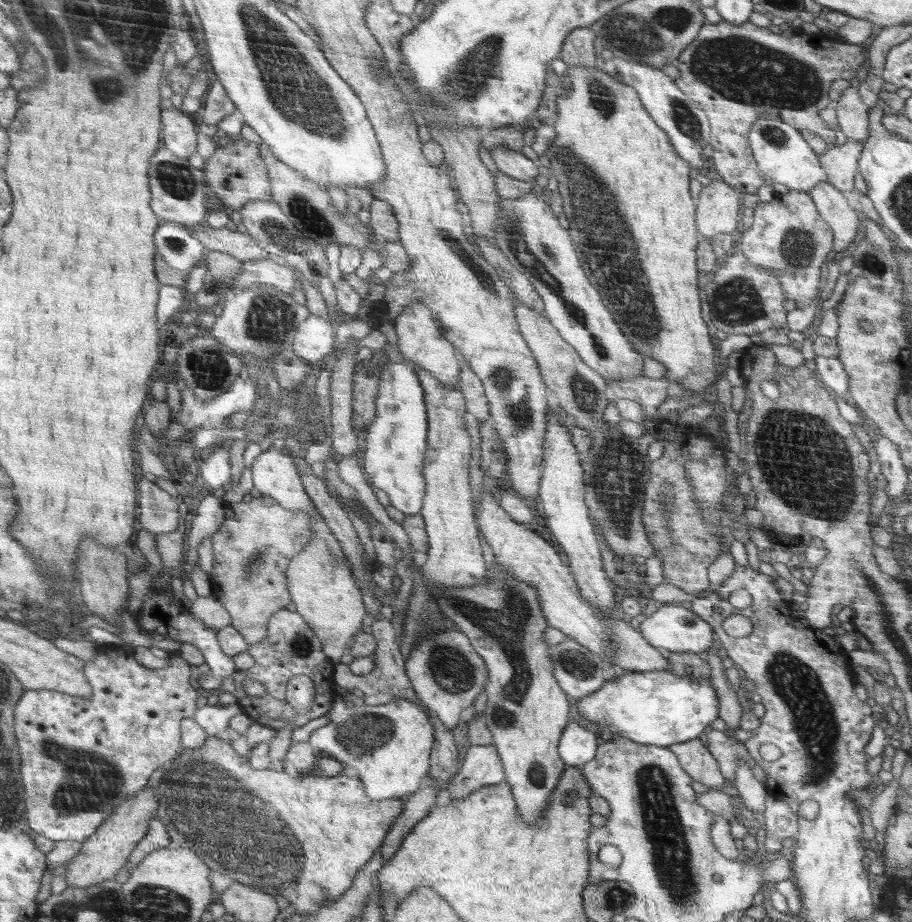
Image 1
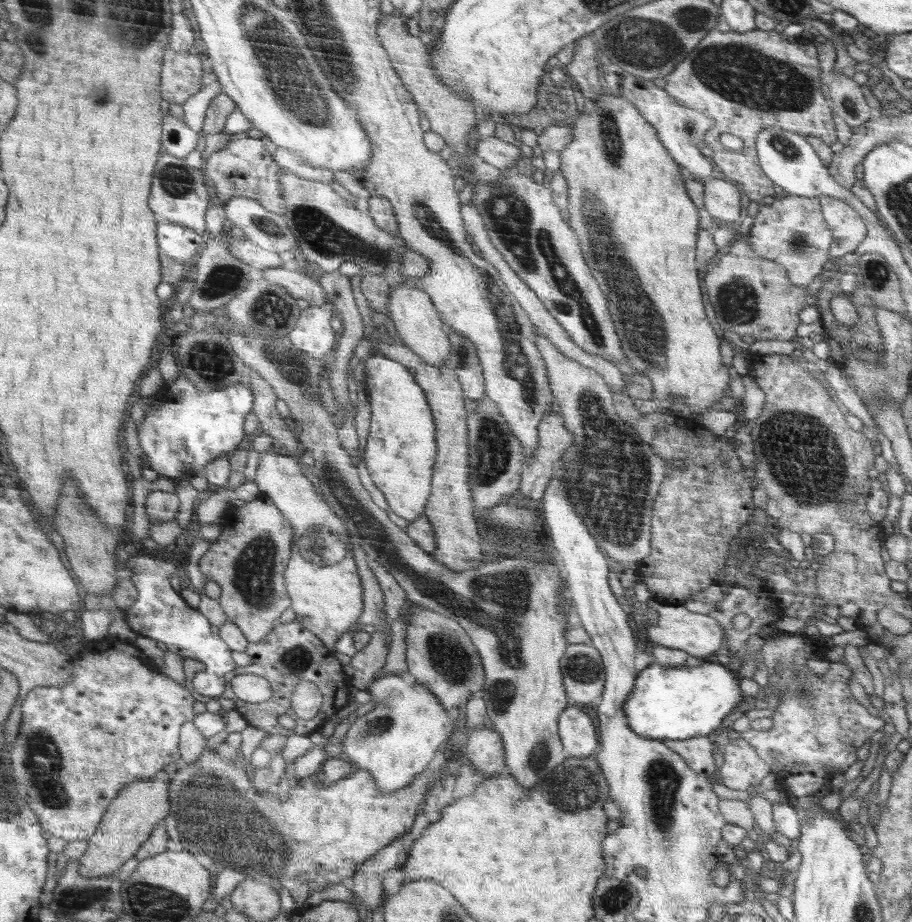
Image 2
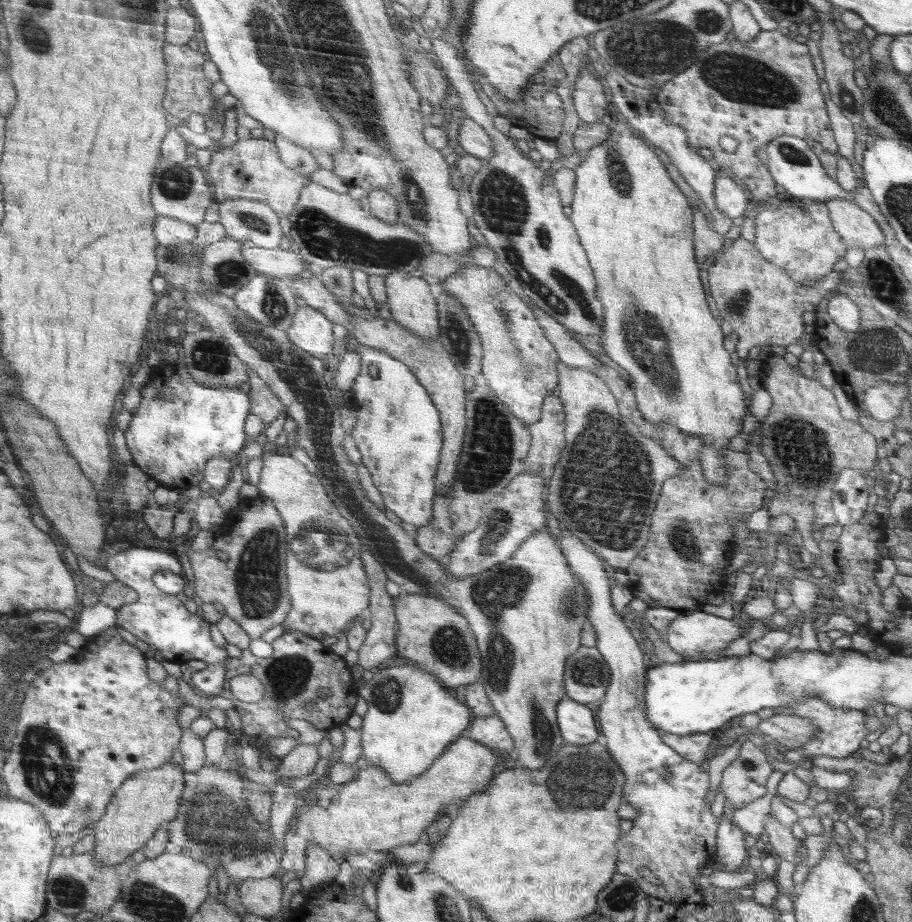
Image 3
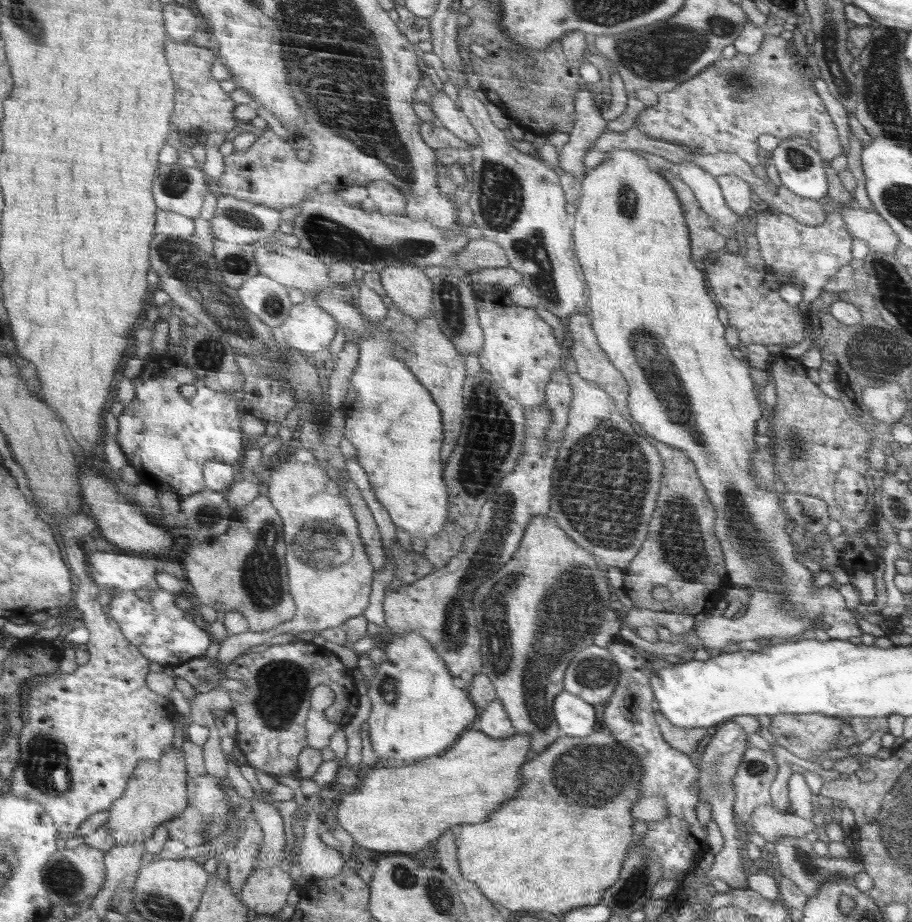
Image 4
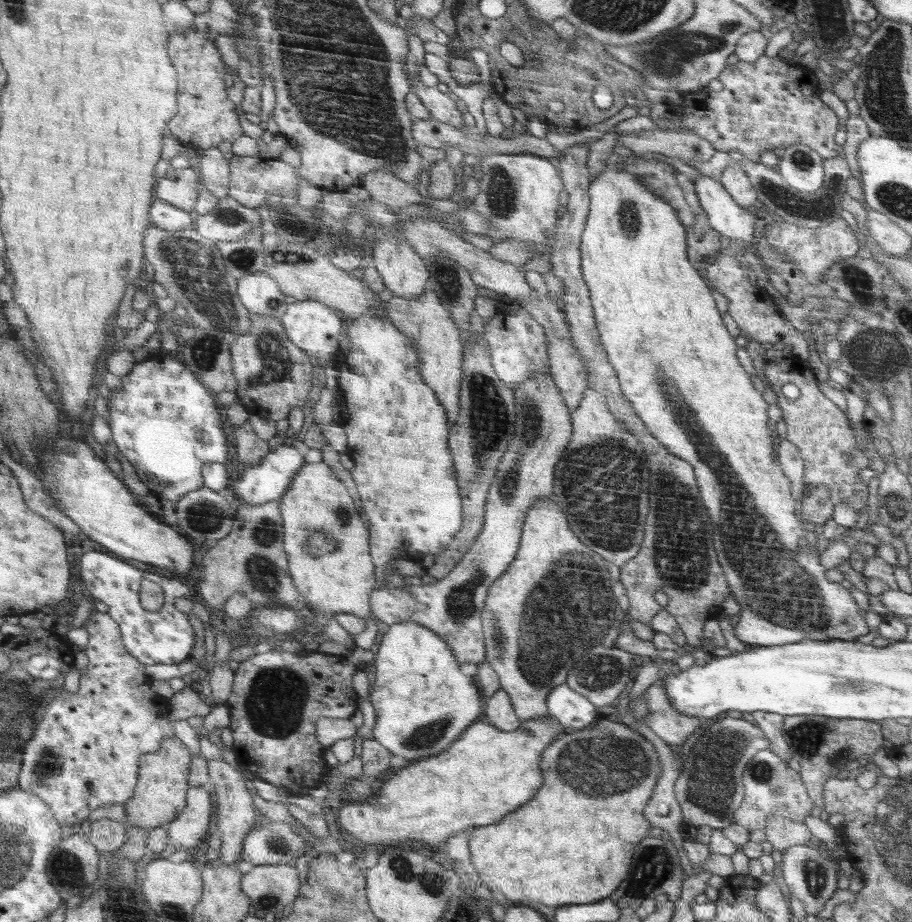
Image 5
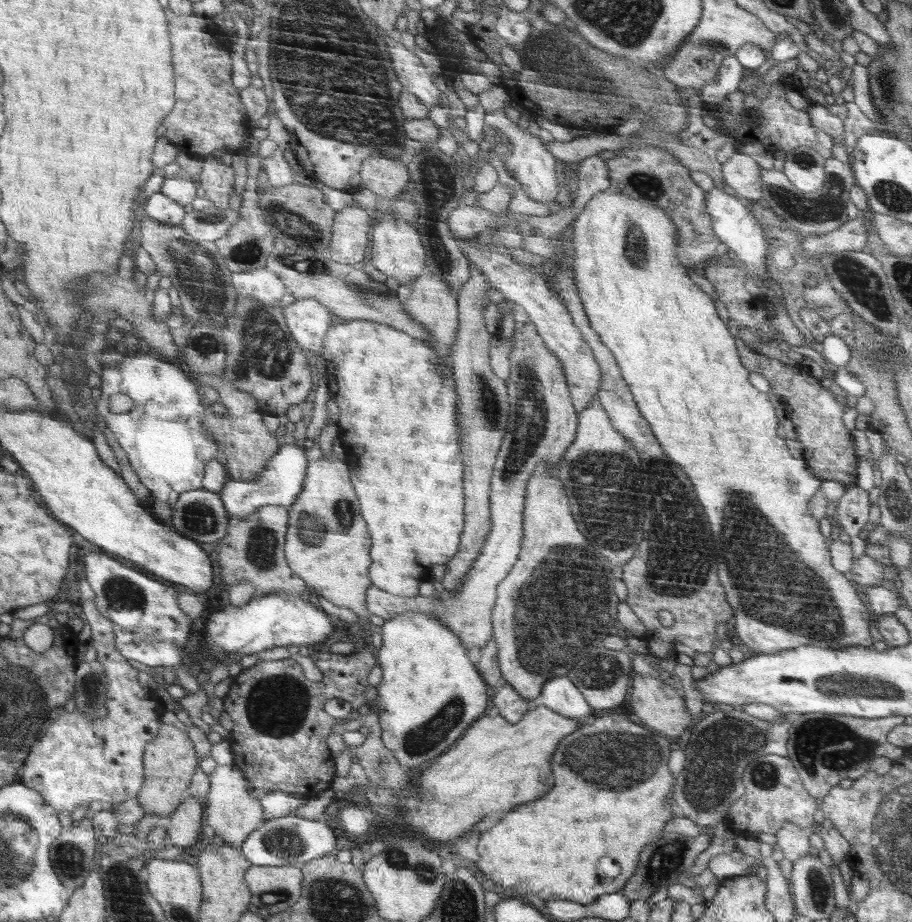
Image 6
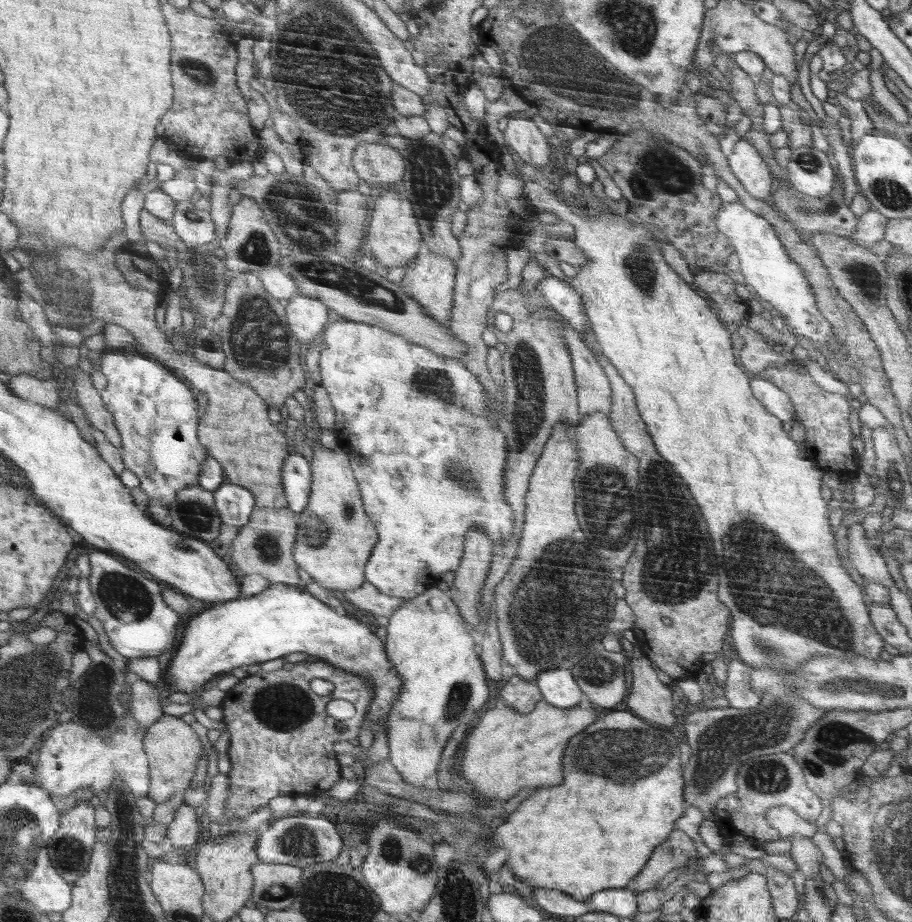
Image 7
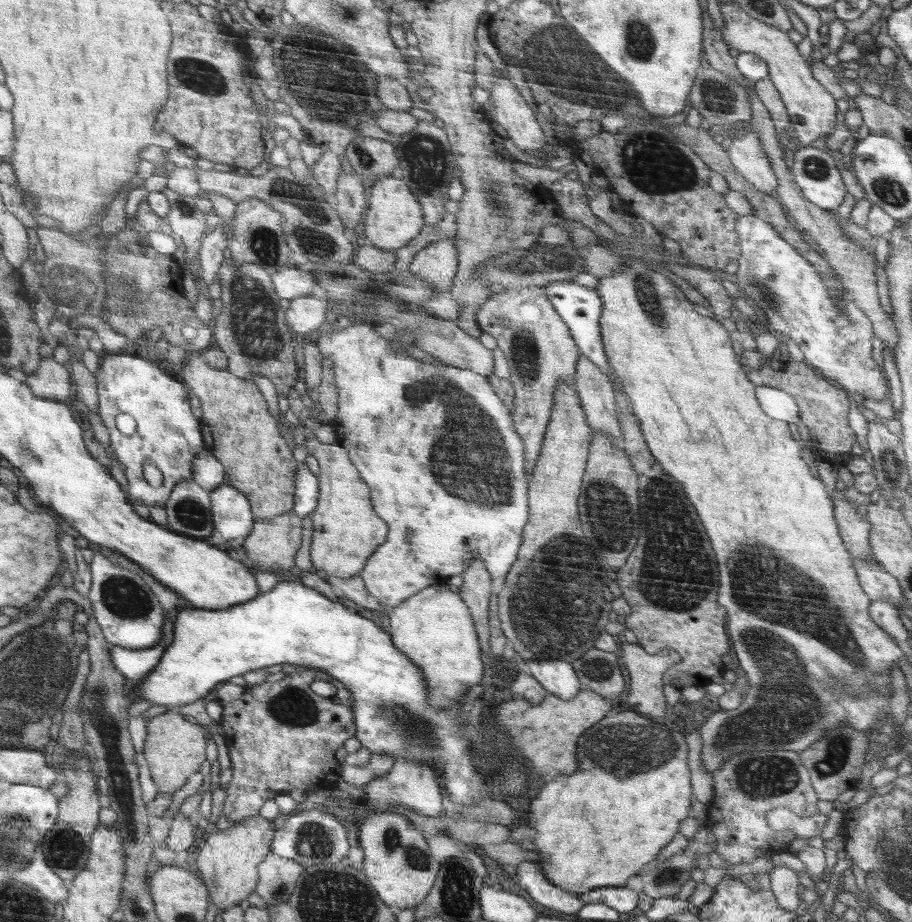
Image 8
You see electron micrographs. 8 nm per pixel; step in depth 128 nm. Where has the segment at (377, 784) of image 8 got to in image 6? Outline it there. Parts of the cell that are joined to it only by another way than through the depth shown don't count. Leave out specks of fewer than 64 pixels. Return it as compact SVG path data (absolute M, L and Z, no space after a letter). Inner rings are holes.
M404 613L385 621L378 630L383 638L382 646L377 649L383 677L376 695L380 707L381 739L400 765L409 766L414 771L450 750L478 714L486 710L487 683L468 660L461 638L438 617L426 613Z

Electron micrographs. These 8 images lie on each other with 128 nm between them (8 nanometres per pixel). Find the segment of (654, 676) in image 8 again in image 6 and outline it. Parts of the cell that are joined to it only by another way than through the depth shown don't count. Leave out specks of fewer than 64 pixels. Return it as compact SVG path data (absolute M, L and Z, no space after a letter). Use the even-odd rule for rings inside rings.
M633 674L632 694L630 704L634 710L633 718L644 726L652 727L654 731L660 732L665 736L679 738L684 734L684 729L690 729L692 715L686 711L685 699L683 696L674 694L672 688L668 688L662 679L650 675Z

